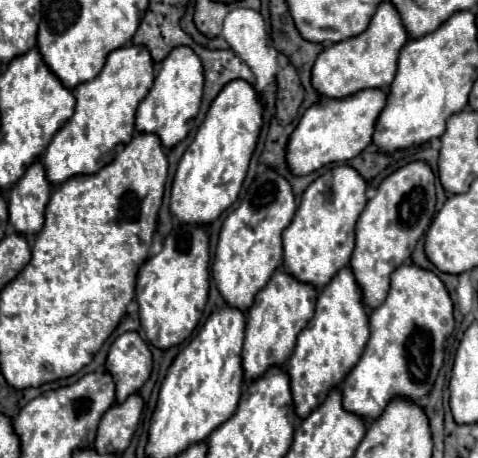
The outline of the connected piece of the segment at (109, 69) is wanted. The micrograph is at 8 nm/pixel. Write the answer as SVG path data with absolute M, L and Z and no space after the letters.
M125 46L107 56L103 70L91 82L79 84L73 90L75 112L71 120L53 136L43 154L45 176L51 184L61 184L67 178L95 174L107 166L117 152L131 142L135 132L135 112L139 102L153 86L153 60L145 46Z

